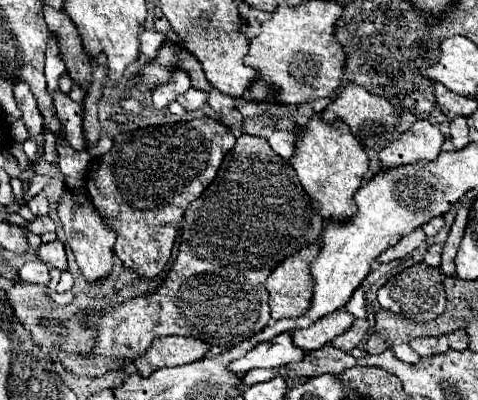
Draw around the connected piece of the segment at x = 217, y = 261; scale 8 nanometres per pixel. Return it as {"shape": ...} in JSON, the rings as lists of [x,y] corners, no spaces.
{"shape":[[[238,135],[236,145],[226,153],[216,179],[208,185],[200,199],[186,211],[180,251],[168,273],[168,279],[158,287],[154,295],[136,297],[116,309],[108,309],[104,315],[86,315],[88,321],[98,325],[96,349],[88,355],[70,355],[58,349],[58,359],[76,375],[100,377],[108,371],[118,371],[148,351],[150,343],[166,335],[198,337],[204,343],[230,349],[240,345],[250,335],[262,331],[270,319],[268,291],[264,287],[274,267],[288,255],[300,251],[304,245],[322,237],[324,221],[312,209],[306,191],[302,189],[296,171],[284,159],[280,159],[266,139],[254,135]]]}

